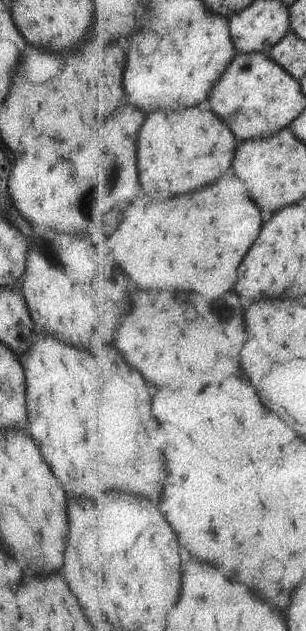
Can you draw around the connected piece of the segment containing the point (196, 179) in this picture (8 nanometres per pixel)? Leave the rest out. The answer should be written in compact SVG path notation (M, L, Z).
M195 107L180 108L177 113L155 113L147 119L147 125L141 129L137 155L141 185L153 199L199 191L229 171L235 159L237 139L219 117L213 110L203 112Z

